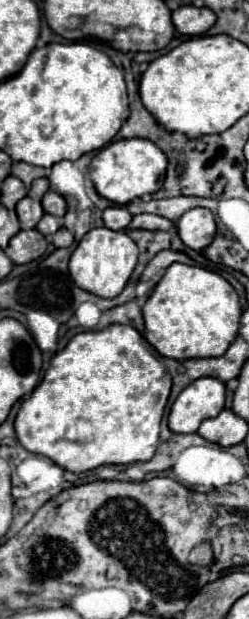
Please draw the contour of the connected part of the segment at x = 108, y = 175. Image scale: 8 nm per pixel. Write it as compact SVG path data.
M148 139L114 141L104 149L100 149L90 163L90 177L94 181L96 191L116 205L126 205L136 197L156 193L164 181L164 173L166 173L166 155Z

